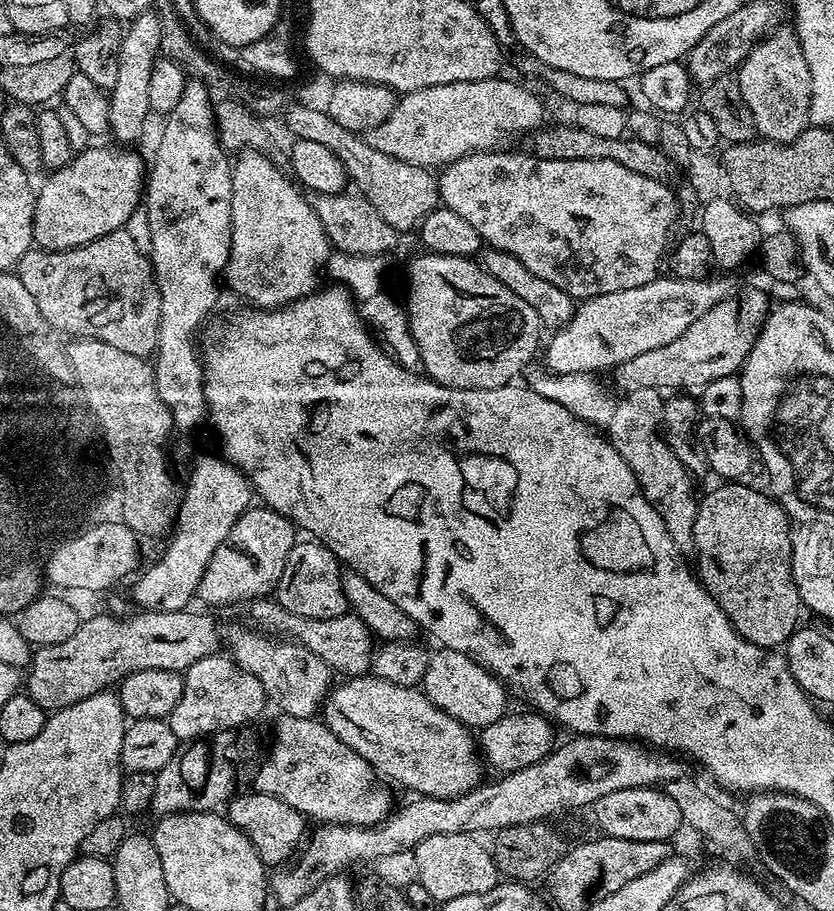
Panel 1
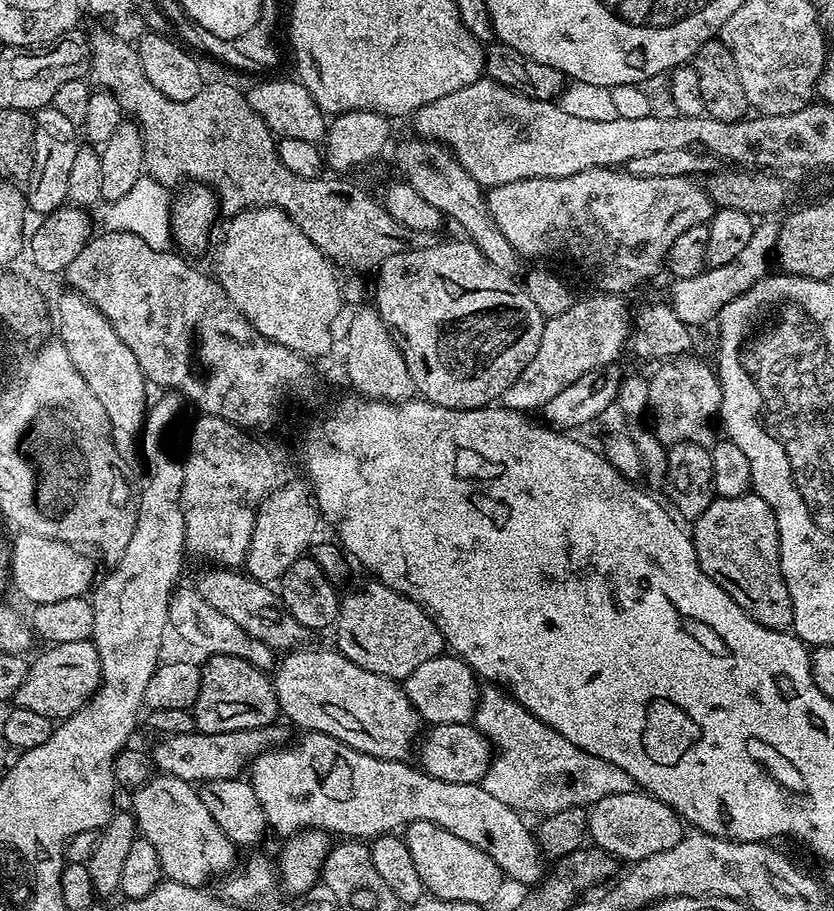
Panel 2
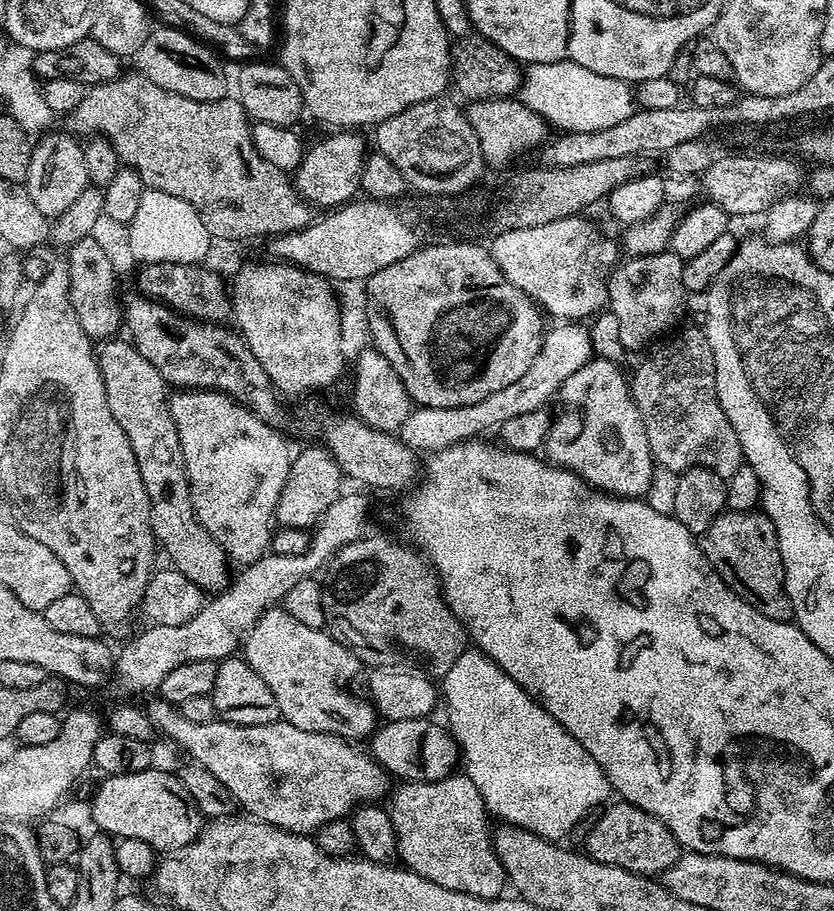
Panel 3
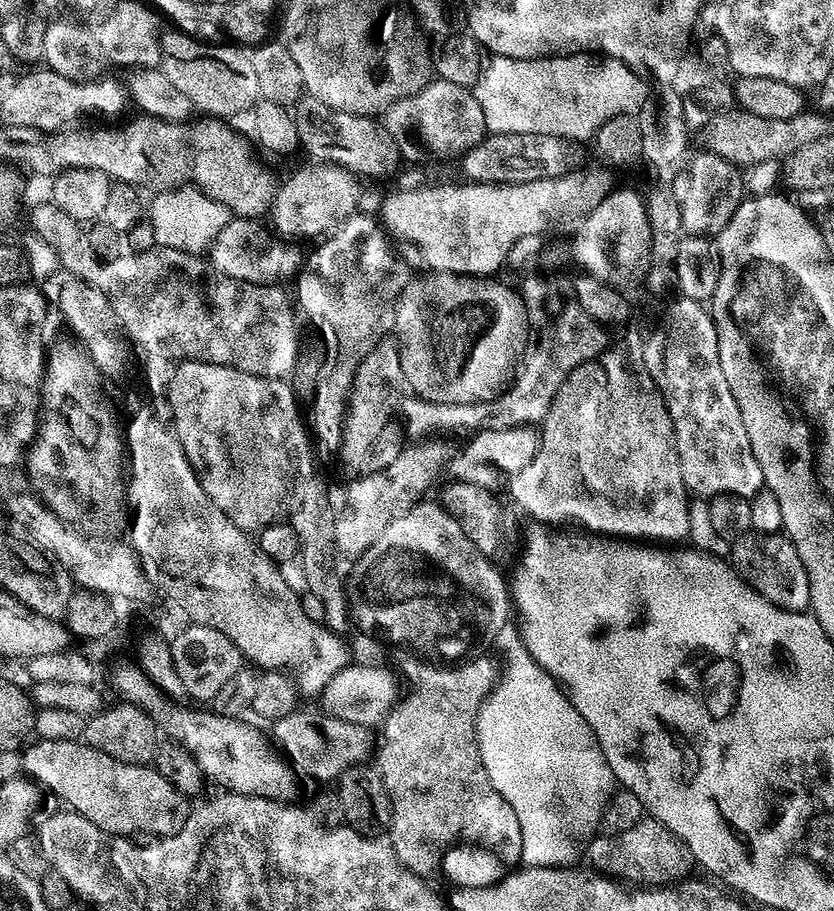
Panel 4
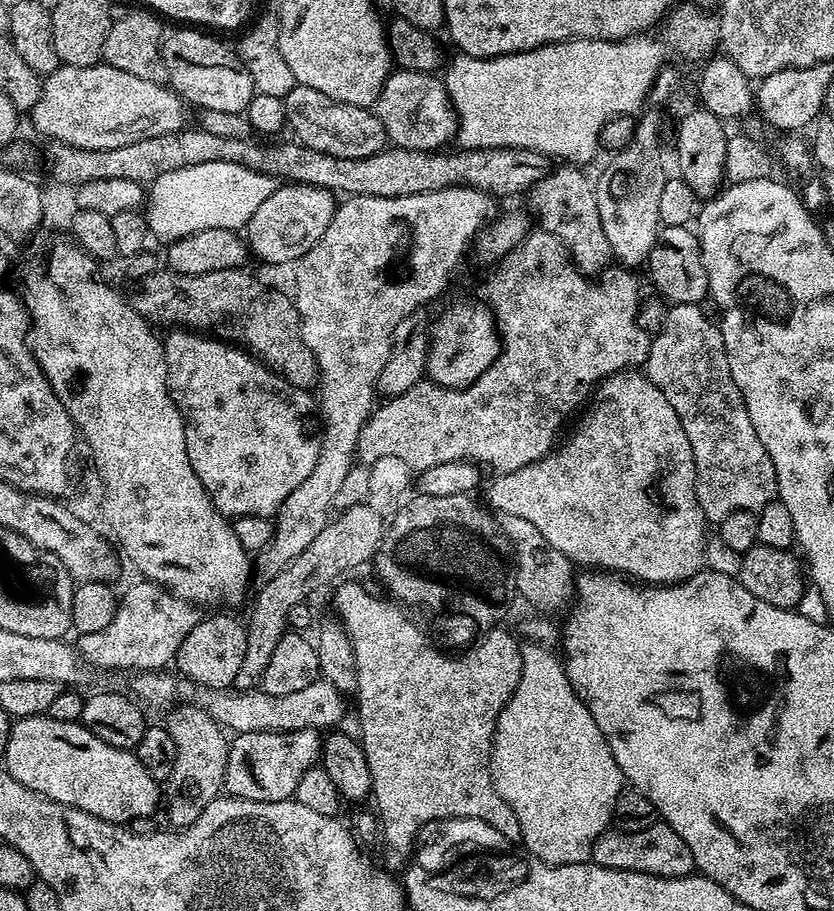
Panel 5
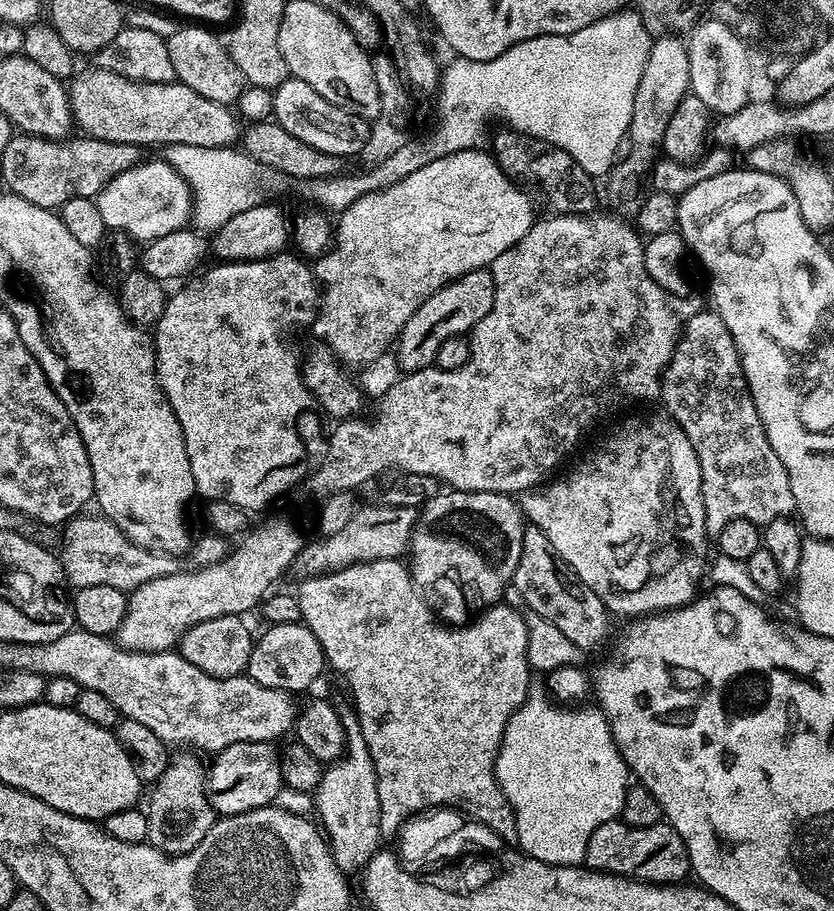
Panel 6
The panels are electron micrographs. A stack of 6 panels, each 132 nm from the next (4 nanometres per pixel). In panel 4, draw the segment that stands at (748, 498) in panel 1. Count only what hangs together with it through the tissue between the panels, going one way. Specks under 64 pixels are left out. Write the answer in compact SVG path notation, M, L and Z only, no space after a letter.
M749 531L730 544L730 565L736 575L766 602L787 612L804 612L806 581L800 560L788 537L775 532Z

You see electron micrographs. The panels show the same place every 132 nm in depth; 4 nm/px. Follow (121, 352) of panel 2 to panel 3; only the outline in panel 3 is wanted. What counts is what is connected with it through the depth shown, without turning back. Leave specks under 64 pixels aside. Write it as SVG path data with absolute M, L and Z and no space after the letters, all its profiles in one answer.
M95 235L86 236L69 247L66 257L68 293L71 305L78 314L84 333L93 338L106 340L113 337L123 323L123 307L116 294L116 270L101 242Z

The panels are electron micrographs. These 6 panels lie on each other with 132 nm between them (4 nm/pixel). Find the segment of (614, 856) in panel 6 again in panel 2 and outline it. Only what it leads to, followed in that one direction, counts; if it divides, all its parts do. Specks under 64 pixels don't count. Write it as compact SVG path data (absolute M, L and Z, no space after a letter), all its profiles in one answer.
M633 790L626 794L610 794L588 811L588 836L595 847L615 856L617 861L635 862L650 858L650 854L662 854L686 834L686 825L676 811L666 802L649 796L643 790Z

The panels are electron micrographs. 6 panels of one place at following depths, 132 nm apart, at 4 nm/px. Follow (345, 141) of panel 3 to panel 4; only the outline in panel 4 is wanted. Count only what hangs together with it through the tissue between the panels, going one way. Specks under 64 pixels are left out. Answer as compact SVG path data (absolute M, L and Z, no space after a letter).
M309 163L309 168L300 168L288 181L276 189L270 213L271 227L281 237L320 236L331 233L351 216L357 215L360 204L361 181L336 164Z

